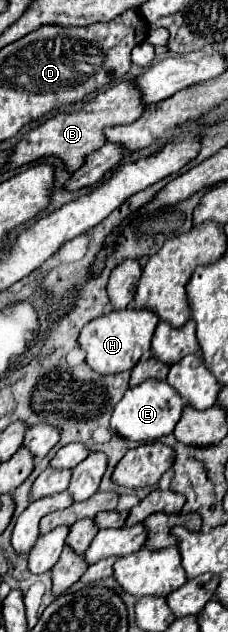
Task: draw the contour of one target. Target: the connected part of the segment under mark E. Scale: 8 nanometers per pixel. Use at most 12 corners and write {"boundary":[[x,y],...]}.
{"boundary":[[167,382],[129,388],[111,430],[129,442],[173,432],[185,402]]}

